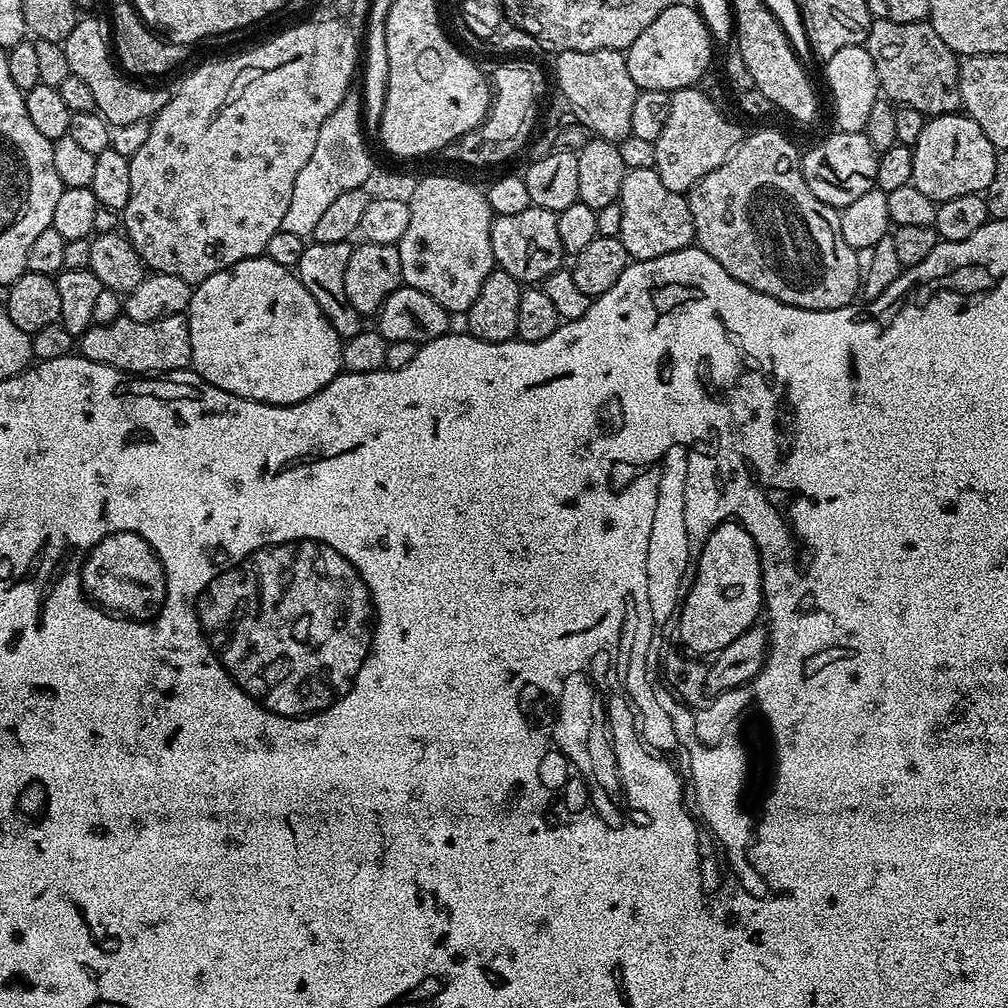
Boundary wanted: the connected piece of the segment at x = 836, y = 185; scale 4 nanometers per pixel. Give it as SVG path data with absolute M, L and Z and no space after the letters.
M836 130L833 133L833 136L826 137L821 144L814 145L809 152L805 151L802 163L806 186L810 186L814 198L839 210L850 206L850 202L862 198L862 194L876 187L878 154L874 146L870 146L870 138L866 138L863 132Z

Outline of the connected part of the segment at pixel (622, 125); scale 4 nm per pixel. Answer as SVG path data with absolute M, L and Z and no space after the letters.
M566 50L556 52L556 84L569 108L576 111L579 120L588 127L593 137L619 142L632 135L634 102L638 91L630 78L628 57L623 51Z

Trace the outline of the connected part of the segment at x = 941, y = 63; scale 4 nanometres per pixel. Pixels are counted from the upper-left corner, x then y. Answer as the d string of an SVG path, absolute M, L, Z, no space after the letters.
M873 19L866 47L874 58L880 91L893 105L913 108L925 118L951 116L961 111L958 70L960 60L955 52L938 38L931 22L890 22Z

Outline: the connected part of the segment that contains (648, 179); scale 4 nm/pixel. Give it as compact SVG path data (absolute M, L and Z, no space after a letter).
M655 168L625 171L618 203L622 210L620 241L633 261L653 260L667 252L687 248L695 241L696 231L687 199L679 192L666 190Z

